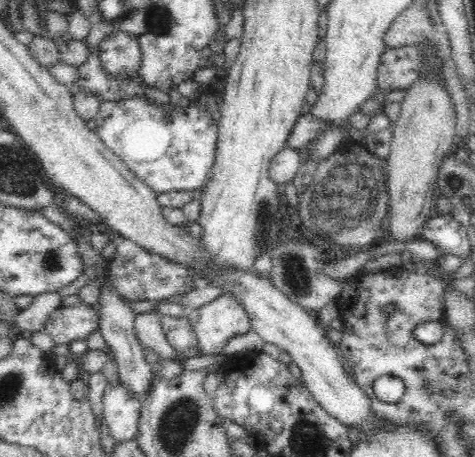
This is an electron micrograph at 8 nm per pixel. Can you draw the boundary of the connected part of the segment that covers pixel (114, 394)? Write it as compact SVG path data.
M121 379L117 385L111 385L107 381L102 402L102 417L111 435L117 441L133 439L137 433L137 421L139 421L139 400L135 398L135 394L125 388Z

